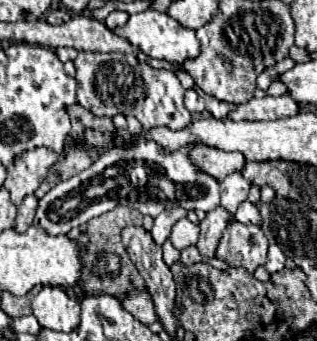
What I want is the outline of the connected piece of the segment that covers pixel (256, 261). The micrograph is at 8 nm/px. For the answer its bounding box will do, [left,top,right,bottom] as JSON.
[216,222,268,272]

